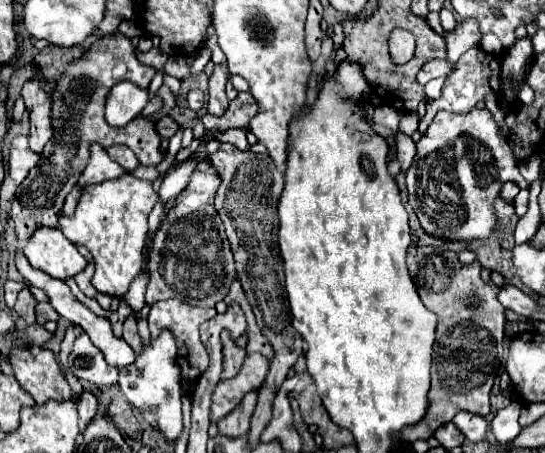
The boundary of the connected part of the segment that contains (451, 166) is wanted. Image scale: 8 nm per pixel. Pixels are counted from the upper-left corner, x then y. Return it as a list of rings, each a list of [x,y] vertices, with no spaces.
[[[472,109],[466,115],[438,111],[426,135],[416,143],[416,157],[406,171],[408,199],[422,229],[432,237],[462,241],[466,245],[486,241],[494,233],[494,199],[506,181],[526,185],[518,175],[512,149],[488,109]]]

